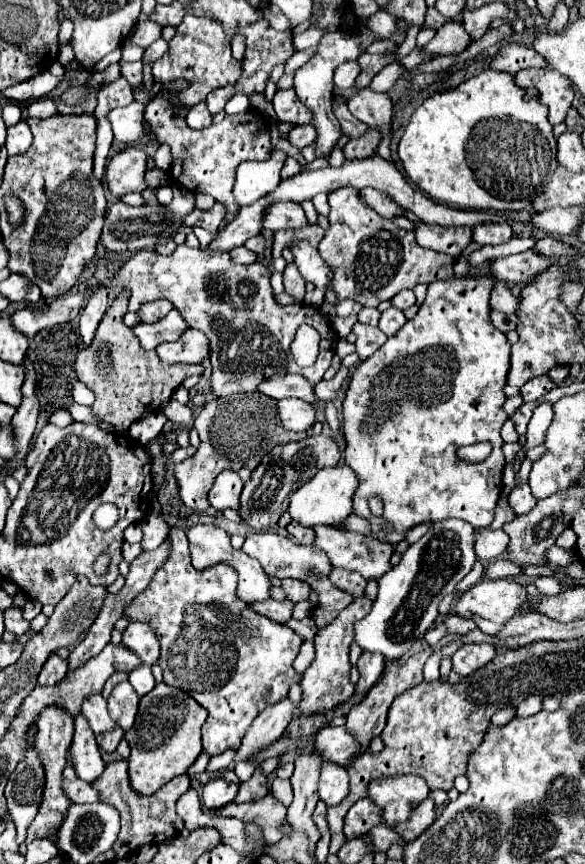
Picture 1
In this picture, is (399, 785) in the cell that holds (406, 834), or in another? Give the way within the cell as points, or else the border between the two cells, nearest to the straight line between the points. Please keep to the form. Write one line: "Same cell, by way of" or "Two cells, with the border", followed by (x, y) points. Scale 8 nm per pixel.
Two cells, with the border (392, 828), (396, 823), (406, 823), (414, 809), (429, 797)

